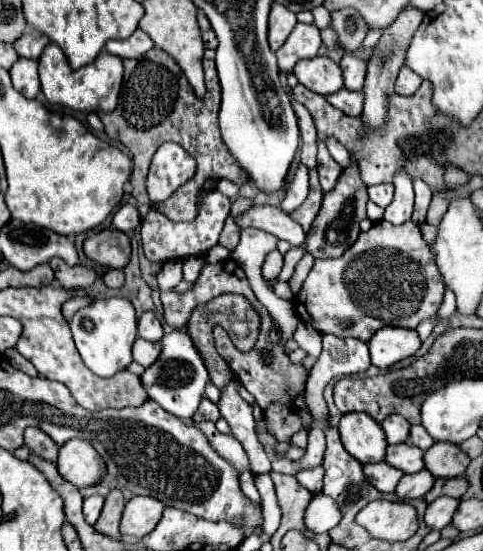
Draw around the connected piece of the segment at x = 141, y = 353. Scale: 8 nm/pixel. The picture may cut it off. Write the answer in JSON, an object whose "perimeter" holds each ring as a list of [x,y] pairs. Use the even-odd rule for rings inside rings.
{"perimeter":[[[137,338],[135,344],[133,344],[133,360],[139,362],[141,366],[151,366],[157,356],[161,352],[161,344],[159,342],[147,342],[147,340],[141,340]]]}

